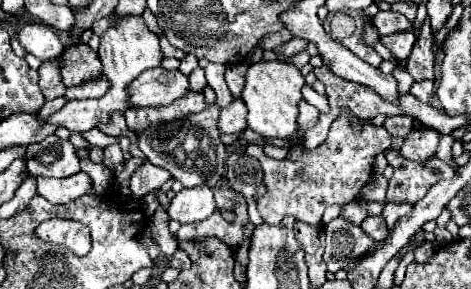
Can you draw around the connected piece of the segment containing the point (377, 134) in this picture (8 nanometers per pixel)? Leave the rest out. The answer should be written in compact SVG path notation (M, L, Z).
M338 117L328 133L328 139L316 147L306 149L298 161L276 161L268 157L260 145L250 143L246 153L256 157L264 169L264 185L268 193L258 199L258 211L266 223L278 225L286 215L294 215L308 225L320 225L326 205L346 205L354 201L372 175L372 165L378 153L392 145L392 135L384 127L364 121L362 131L354 133L348 117Z

